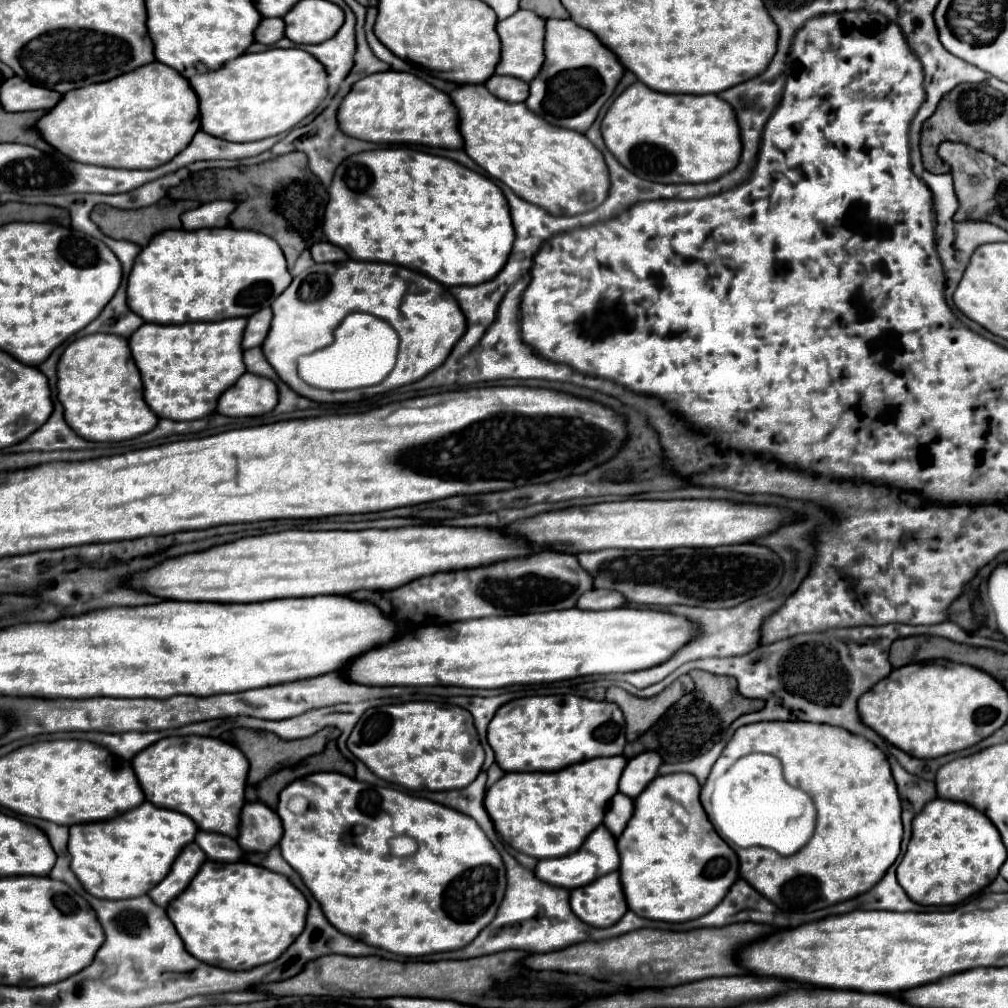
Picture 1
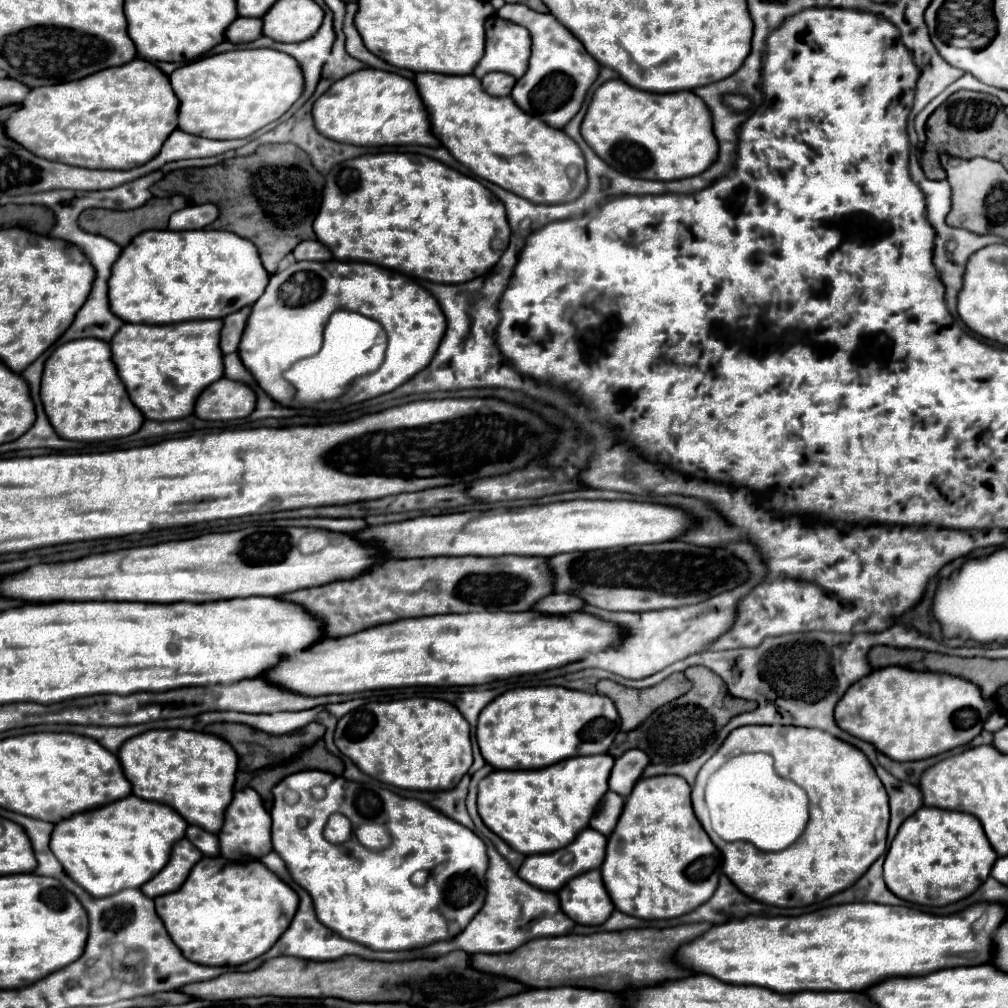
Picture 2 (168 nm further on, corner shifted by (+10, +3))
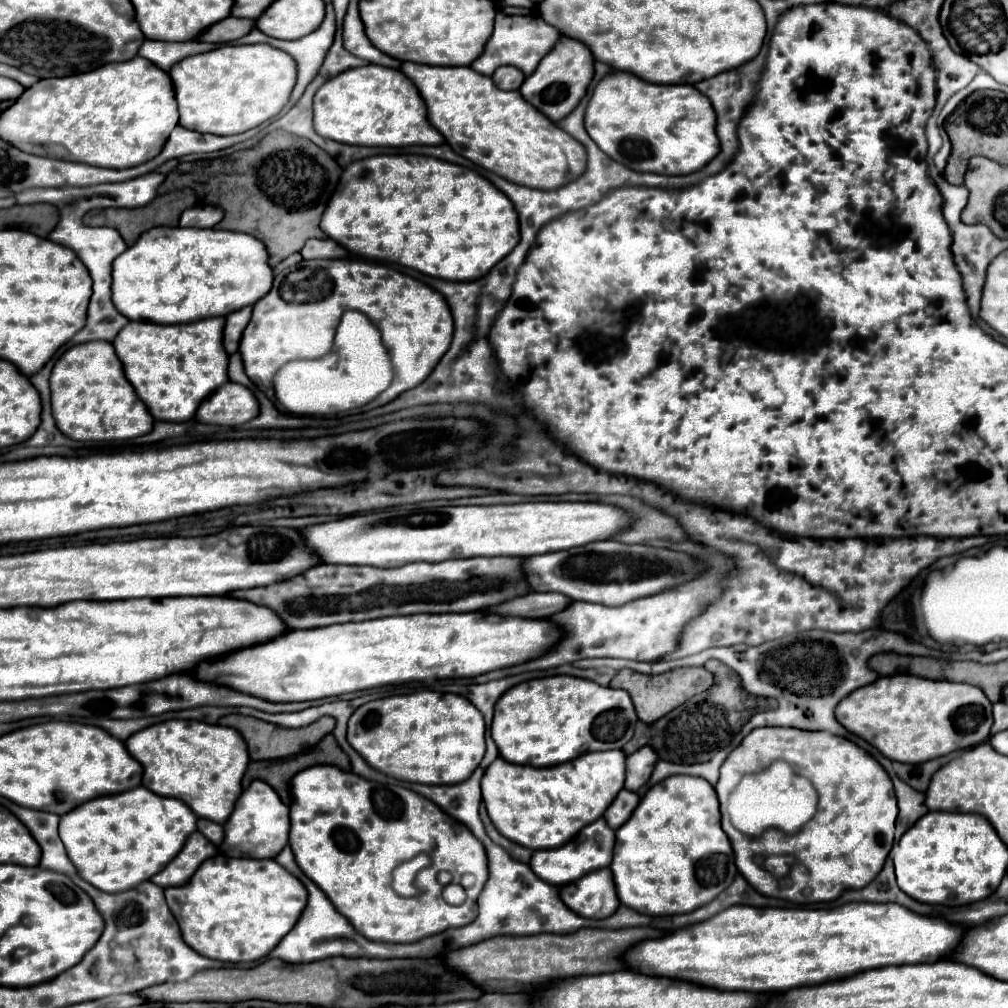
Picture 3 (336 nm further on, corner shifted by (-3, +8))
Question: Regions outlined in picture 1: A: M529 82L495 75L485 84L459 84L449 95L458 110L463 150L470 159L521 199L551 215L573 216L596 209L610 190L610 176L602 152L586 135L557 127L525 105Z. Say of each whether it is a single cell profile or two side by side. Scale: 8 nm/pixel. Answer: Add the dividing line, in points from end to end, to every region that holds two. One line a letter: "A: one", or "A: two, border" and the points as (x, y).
A: two, border (485, 84), (492, 94), (500, 98), (510, 102), (524, 102)

